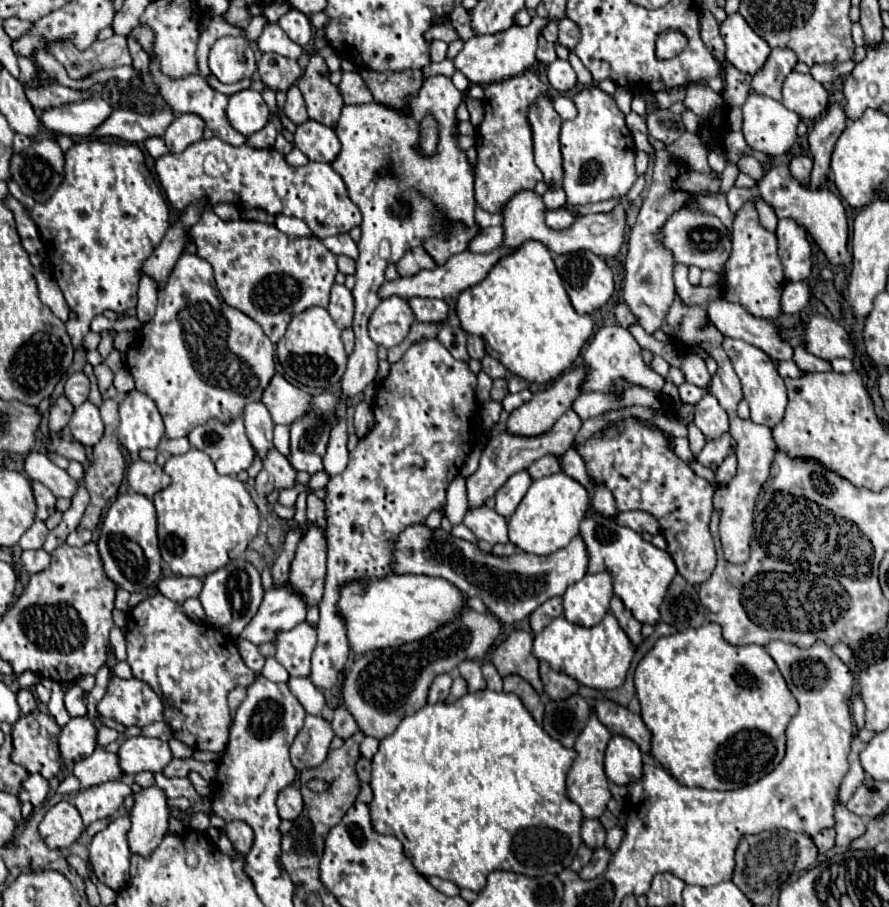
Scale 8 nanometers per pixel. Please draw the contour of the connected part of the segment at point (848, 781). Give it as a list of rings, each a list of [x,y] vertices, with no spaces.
[[[853,738],[853,744],[851,744],[851,754],[849,754],[849,772],[847,776],[843,778],[841,782],[841,788],[839,788],[839,802],[847,802],[851,798],[851,794],[857,790],[857,786],[863,782],[863,768],[859,764],[859,752],[863,750],[863,742],[859,738]]]

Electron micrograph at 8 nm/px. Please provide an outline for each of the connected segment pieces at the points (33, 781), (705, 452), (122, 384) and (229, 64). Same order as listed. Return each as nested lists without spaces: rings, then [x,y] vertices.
[[[31,774],[27,782],[23,782],[17,798],[21,802],[31,802],[33,806],[39,806],[47,798],[47,792],[49,792],[49,782],[41,774]]]
[[[725,434],[725,436],[717,438],[717,440],[709,440],[709,442],[705,444],[705,448],[699,452],[697,460],[699,460],[703,466],[715,470],[715,468],[719,468],[719,464],[723,462],[723,458],[725,458],[727,454],[731,454],[733,450],[735,450],[735,442],[733,442],[733,438],[731,438],[729,434]]]
[[[119,370],[119,372],[115,374],[113,386],[115,386],[115,390],[117,390],[119,394],[125,394],[125,392],[135,389],[133,378],[131,378],[131,374],[127,374],[127,370]]]
[[[223,36],[211,46],[209,68],[225,84],[249,78],[257,64],[251,44],[243,36]]]

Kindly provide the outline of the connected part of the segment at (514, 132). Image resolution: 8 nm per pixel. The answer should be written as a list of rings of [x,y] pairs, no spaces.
[[[531,70],[485,86],[485,118],[475,132],[475,200],[491,214],[499,212],[513,194],[521,190],[533,190],[535,184],[543,180],[543,174],[533,160],[531,126],[527,126],[527,106],[531,106],[531,102],[535,102],[543,90],[551,94],[549,88]]]

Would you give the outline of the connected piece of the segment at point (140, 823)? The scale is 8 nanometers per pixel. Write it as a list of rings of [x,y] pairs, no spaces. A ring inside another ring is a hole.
[[[157,786],[143,788],[141,794],[135,794],[131,828],[127,832],[131,854],[143,854],[143,858],[147,858],[147,854],[159,846],[163,834],[167,834],[169,806],[165,800],[167,796]]]

